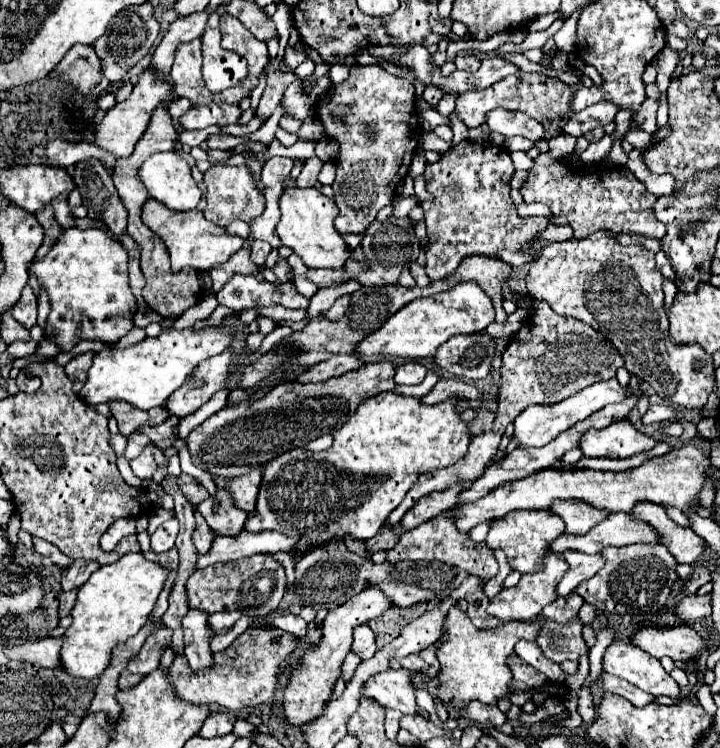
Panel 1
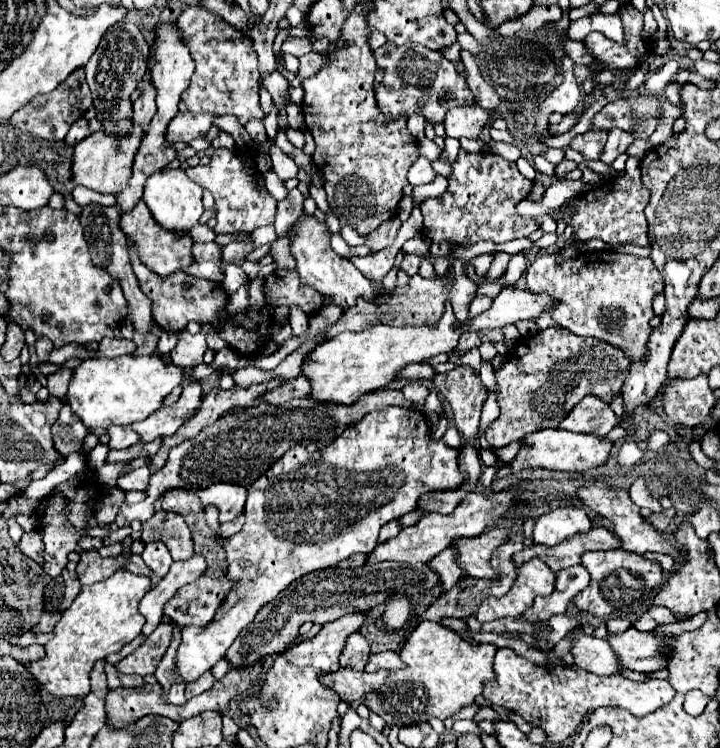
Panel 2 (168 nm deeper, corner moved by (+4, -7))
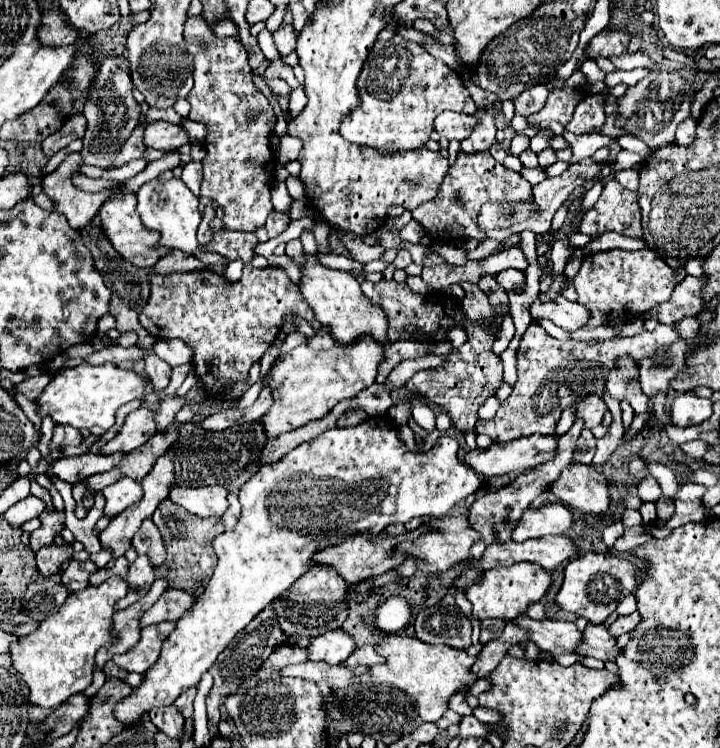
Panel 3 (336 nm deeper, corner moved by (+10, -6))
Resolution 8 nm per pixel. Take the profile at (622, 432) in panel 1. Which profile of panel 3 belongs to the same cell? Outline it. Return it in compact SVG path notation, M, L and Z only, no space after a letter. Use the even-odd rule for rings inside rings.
M529 435L519 437L511 443L493 443L487 449L475 447L465 455L465 463L469 463L477 473L487 477L499 477L511 471L529 471L531 467L553 461L557 455L557 435Z

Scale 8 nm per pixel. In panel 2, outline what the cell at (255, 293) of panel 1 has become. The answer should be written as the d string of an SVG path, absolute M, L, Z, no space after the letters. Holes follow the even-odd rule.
M297 306L291 308L291 328L295 338L299 338L301 334L307 332L307 314L303 310L299 310Z

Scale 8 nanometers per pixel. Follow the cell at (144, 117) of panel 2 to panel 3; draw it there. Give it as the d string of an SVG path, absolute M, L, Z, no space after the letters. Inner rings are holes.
M141 103L141 123L133 129L131 137L125 141L125 145L121 147L117 159L115 159L115 167L131 161L131 159L141 159L143 157L143 151L145 151L145 145L143 145L143 133L145 133L145 127L149 125L145 121L145 113L149 111L149 105L147 103Z

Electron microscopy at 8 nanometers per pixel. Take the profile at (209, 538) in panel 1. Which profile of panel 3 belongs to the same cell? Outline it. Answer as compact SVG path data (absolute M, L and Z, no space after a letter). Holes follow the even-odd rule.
M145 519L137 533L133 535L131 545L137 549L139 555L149 555L153 565L165 563L165 541L161 539L161 531L151 519Z

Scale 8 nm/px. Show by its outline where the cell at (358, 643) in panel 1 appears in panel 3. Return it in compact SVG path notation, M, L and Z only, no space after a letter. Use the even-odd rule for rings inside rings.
M327 631L325 635L319 635L311 639L309 643L309 659L311 661L325 661L329 665L341 665L353 651L355 643L349 633L341 631Z

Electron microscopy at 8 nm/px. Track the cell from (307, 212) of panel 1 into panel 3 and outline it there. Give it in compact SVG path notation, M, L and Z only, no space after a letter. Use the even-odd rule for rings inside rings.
M305 253L305 265L301 267L301 281L299 289L309 307L315 311L315 319L321 325L329 325L333 339L339 343L351 343L361 333L367 333L375 337L379 343L385 343L387 339L387 317L377 303L369 301L365 293L361 291L359 281L347 273L347 271L335 271L319 263L317 255Z

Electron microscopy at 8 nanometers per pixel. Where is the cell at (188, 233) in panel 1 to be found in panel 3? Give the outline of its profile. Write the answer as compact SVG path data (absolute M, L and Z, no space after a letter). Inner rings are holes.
M133 193L125 195L123 199L117 197L117 195L111 195L111 197L103 203L103 207L101 207L101 211L99 211L101 223L103 223L103 229L105 229L105 233L107 233L109 241L111 241L111 245L115 247L115 251L117 251L119 255L123 255L123 259L127 259L129 263L133 263L135 267L153 267L153 265L155 265L165 253L169 253L169 251L163 249L163 247L157 247L157 249L155 249L159 237L157 237L155 231L149 231L149 229L145 229L145 227L141 225L141 219L139 219L139 215L137 215L137 211L135 211L135 203L137 203L137 199L135 199Z

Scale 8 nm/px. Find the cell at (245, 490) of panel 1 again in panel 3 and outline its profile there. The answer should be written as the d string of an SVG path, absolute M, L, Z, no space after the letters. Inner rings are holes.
M219 485L197 489L173 487L169 499L199 517L221 517L227 511L227 489Z

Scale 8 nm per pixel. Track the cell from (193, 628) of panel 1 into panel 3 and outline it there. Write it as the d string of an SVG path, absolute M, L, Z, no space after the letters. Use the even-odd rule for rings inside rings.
M189 687L185 693L181 693L181 695L175 699L175 705L177 705L177 709L183 713L183 717L191 717L195 695L197 695L197 687Z

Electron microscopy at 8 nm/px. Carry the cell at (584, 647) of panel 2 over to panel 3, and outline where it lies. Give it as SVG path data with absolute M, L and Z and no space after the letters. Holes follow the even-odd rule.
M517 617L515 623L525 627L531 633L531 641L539 649L553 653L555 657L563 655L563 653L571 653L577 657L577 661L585 659L583 655L577 653L577 647L581 645L581 639L583 639L583 633L577 629L575 623L549 621L549 619L547 621L535 621L529 617Z

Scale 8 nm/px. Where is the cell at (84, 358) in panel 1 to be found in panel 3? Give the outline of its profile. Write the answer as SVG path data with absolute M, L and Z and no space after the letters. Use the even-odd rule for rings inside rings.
M43 373L43 375L37 375L37 377L31 377L31 379L25 379L21 381L19 385L15 385L23 395L27 395L29 399L37 399L37 395L41 395L41 391L45 391L45 383L49 383L53 375L49 373Z

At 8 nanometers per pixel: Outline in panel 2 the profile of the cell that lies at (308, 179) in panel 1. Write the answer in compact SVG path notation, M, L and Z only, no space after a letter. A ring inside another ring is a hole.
M295 188L289 192L289 196L285 200L279 202L277 218L275 218L277 236L289 236L293 224L303 214L303 200L305 200L305 196Z

